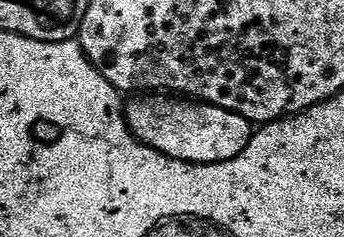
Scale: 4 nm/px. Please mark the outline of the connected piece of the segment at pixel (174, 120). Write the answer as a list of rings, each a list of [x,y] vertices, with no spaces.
[[[141,93],[124,104],[131,133],[143,145],[184,163],[231,161],[247,149],[255,127],[239,113],[169,93]]]

